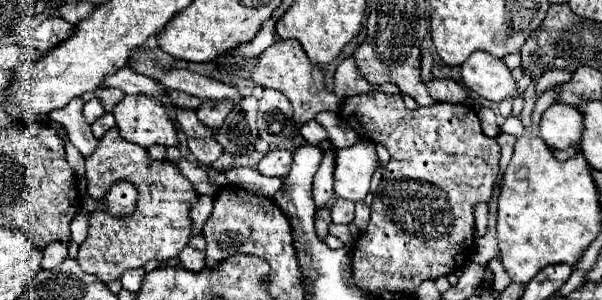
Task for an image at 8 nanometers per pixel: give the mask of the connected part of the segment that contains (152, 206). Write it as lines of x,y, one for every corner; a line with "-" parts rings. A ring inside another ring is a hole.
111,128
101,140
91,158
85,160
87,192
99,200
119,180
125,178
137,186
137,210
127,218
113,218
105,212
93,212
89,220
89,236
79,248
77,262
83,272
97,276
101,282
119,280
129,268
145,266
149,260
175,258
189,242
191,218
189,208
197,202
197,194
189,180
179,174
173,162
157,160
149,164
145,148
121,138
117,128

